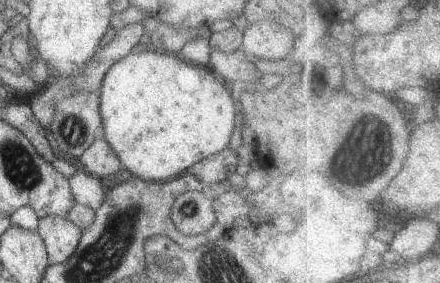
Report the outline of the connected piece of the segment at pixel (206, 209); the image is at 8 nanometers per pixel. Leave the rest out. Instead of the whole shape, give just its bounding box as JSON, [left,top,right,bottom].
[171,191,215,237]

